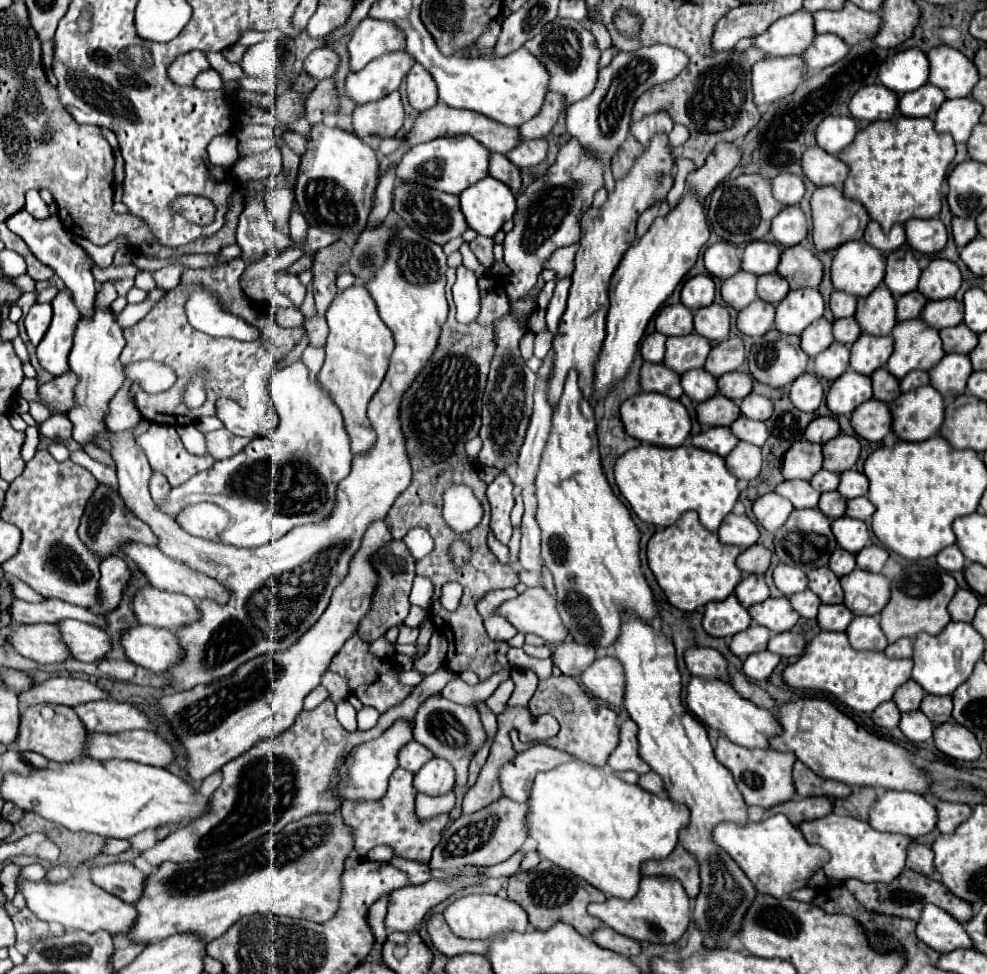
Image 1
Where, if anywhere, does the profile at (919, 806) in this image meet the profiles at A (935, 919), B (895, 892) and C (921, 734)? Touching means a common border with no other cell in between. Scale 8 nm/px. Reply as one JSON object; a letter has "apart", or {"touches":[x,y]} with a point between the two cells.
{"A":"apart","B":"apart","C":"apart"}

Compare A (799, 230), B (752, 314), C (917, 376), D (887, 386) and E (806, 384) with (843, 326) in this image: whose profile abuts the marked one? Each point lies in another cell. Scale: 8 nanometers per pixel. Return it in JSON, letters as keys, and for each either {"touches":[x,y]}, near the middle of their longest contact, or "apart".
{"A":"apart","B":"apart","C":"apart","D":"apart","E":"apart"}

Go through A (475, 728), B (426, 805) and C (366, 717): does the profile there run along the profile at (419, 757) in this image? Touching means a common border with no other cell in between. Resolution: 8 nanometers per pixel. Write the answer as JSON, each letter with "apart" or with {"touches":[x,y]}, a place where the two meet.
{"A":{"touches":[424,745]},"B":"apart","C":"apart"}

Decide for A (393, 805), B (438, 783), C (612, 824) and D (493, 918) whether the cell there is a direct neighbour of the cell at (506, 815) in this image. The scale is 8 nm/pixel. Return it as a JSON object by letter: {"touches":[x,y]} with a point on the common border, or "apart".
{"A":{"touches":[438,842]},"B":"apart","C":{"touches":[524,819]},"D":"apart"}

